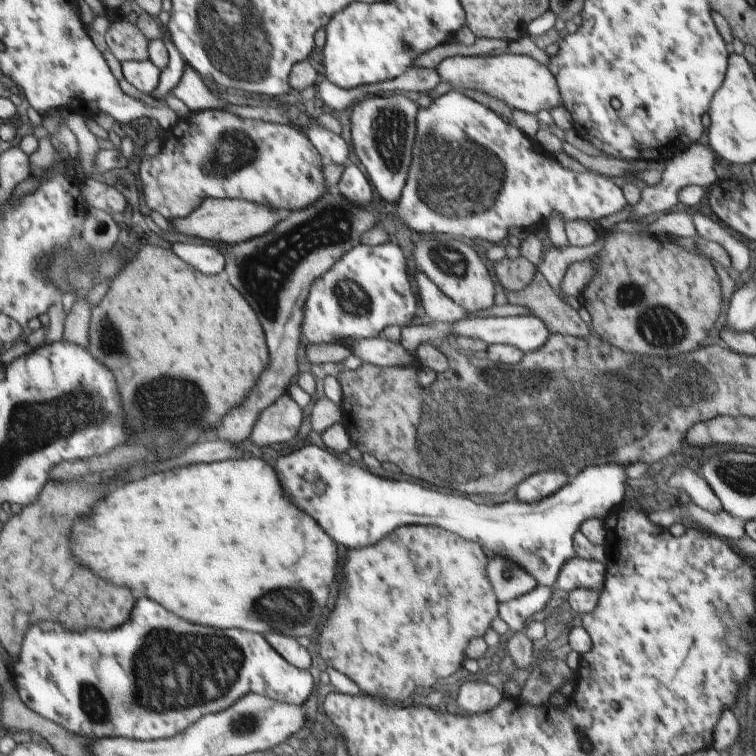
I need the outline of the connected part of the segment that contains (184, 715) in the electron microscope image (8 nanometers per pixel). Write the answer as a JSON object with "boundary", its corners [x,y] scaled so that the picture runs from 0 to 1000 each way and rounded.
{"boundary":[[[188,791],[183,796],[177,812],[175,812],[175,820],[167,823],[164,828],[159,828],[153,833],[143,833],[143,836],[132,833],[132,831],[116,831],[111,836],[95,836],[85,825],[79,825],[79,823],[50,823],[50,825],[45,825],[40,831],[34,852],[29,857],[26,876],[21,876],[21,881],[19,878],[13,880],[13,886],[19,886],[16,889],[16,901],[21,899],[19,903],[24,905],[24,913],[26,913],[32,929],[38,931],[40,937],[50,940],[50,944],[56,944],[58,950],[86,959],[95,967],[114,971],[122,978],[167,975],[181,980],[222,979],[224,976],[233,976],[241,968],[246,968],[251,960],[259,960],[259,955],[265,955],[270,947],[275,947],[280,942],[288,944],[299,938],[304,938],[312,927],[333,915],[347,918],[347,921],[360,923],[360,926],[368,926],[368,929],[389,931],[389,934],[397,934],[410,921],[410,915],[415,910],[415,902],[413,902],[413,894],[407,889],[407,884],[413,878],[413,870],[410,870],[407,858],[398,854],[390,844],[381,844],[381,841],[373,841],[373,839],[362,839],[360,836],[360,839],[349,839],[349,844],[344,839],[325,836],[325,833],[312,833],[312,831],[291,833],[291,831],[262,828],[262,825],[254,825],[254,823],[238,817],[235,812],[225,810],[217,799],[204,796],[201,791]]]}

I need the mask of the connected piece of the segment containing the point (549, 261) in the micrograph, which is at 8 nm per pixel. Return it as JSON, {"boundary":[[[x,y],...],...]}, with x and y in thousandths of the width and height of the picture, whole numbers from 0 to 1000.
{"boundary":[[[792,302],[794,312],[787,320],[779,325],[746,325],[746,328],[733,328],[729,325],[722,336],[718,336],[717,348],[712,352],[710,357],[714,358],[725,376],[730,378],[730,384],[749,401],[757,405],[759,410],[766,410],[769,406],[769,394],[759,394],[759,392],[743,392],[741,376],[745,376],[745,369],[751,357],[751,352],[761,347],[772,344],[783,344],[786,339],[798,328],[798,315],[795,310],[800,306]]]}

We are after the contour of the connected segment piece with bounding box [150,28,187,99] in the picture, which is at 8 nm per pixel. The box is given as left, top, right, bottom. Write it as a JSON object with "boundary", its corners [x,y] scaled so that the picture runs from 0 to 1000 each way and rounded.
{"boundary":[[[220,38],[218,54],[222,66],[225,66],[226,79],[222,93],[214,93],[214,106],[212,106],[212,114],[209,119],[198,123],[205,131],[220,130],[224,124],[230,122],[230,116],[241,108],[246,95],[247,79],[243,77],[243,71],[238,69],[238,63],[233,61],[233,56],[228,53],[228,45]]]}

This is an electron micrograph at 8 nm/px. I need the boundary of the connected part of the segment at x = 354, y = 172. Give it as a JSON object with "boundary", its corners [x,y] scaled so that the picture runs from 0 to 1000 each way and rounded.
{"boundary":[[[464,214],[456,218],[455,230],[444,247],[447,254],[455,258],[455,262],[471,272],[487,275],[492,269],[493,254],[487,235],[481,233],[481,228],[474,220]]]}

